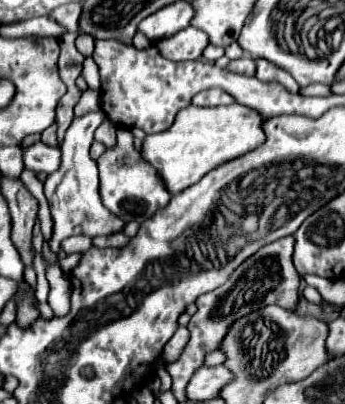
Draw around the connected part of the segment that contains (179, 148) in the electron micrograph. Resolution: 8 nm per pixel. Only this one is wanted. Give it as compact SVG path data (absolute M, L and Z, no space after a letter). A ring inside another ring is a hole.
M239 103L227 107L195 107L189 105L181 109L173 121L173 125L161 133L147 135L141 147L141 157L155 167L161 175L165 189L171 195L181 193L189 185L197 183L205 173L209 173L217 163L225 163L259 147L263 143L261 131L261 115L249 107L241 107Z

